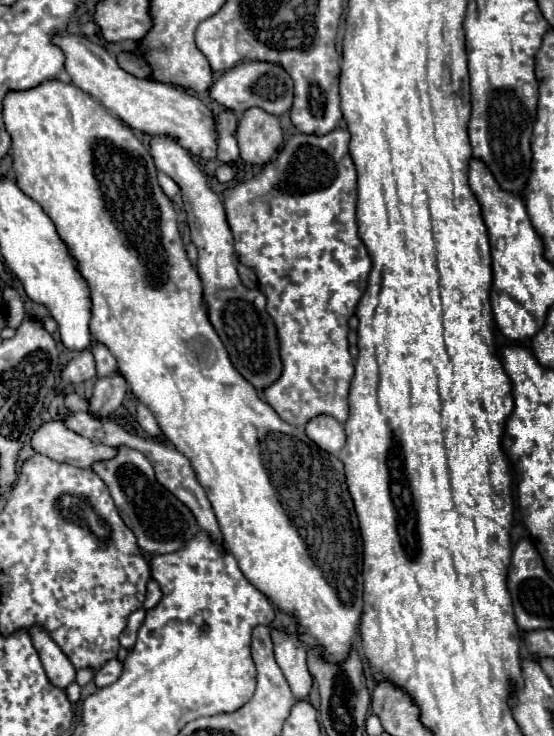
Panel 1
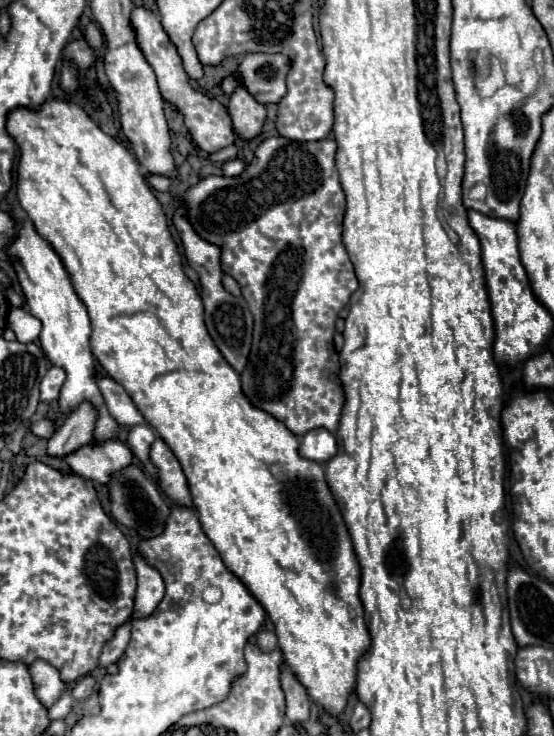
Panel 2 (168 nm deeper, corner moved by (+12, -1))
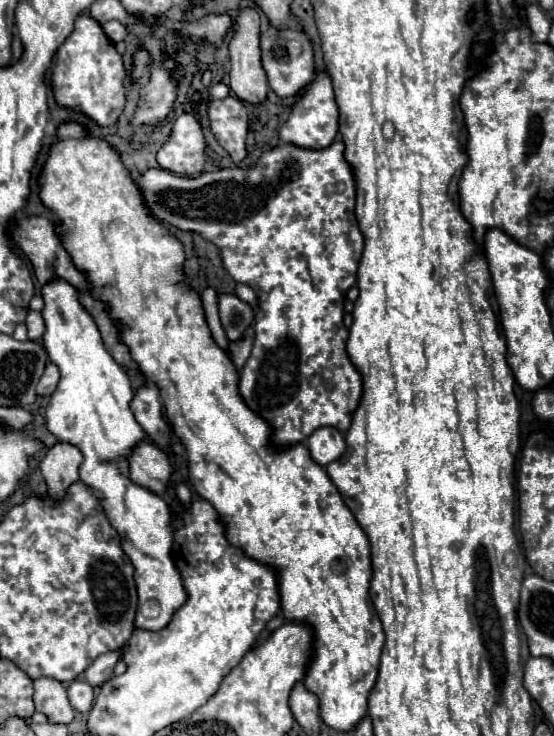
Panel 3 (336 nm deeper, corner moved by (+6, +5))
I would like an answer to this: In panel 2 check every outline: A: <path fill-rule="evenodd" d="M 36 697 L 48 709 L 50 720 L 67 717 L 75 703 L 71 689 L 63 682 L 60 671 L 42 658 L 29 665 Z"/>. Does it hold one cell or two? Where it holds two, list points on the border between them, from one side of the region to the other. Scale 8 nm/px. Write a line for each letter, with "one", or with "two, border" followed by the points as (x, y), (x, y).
A: two, border (68, 687), (59, 695), (49, 709)

